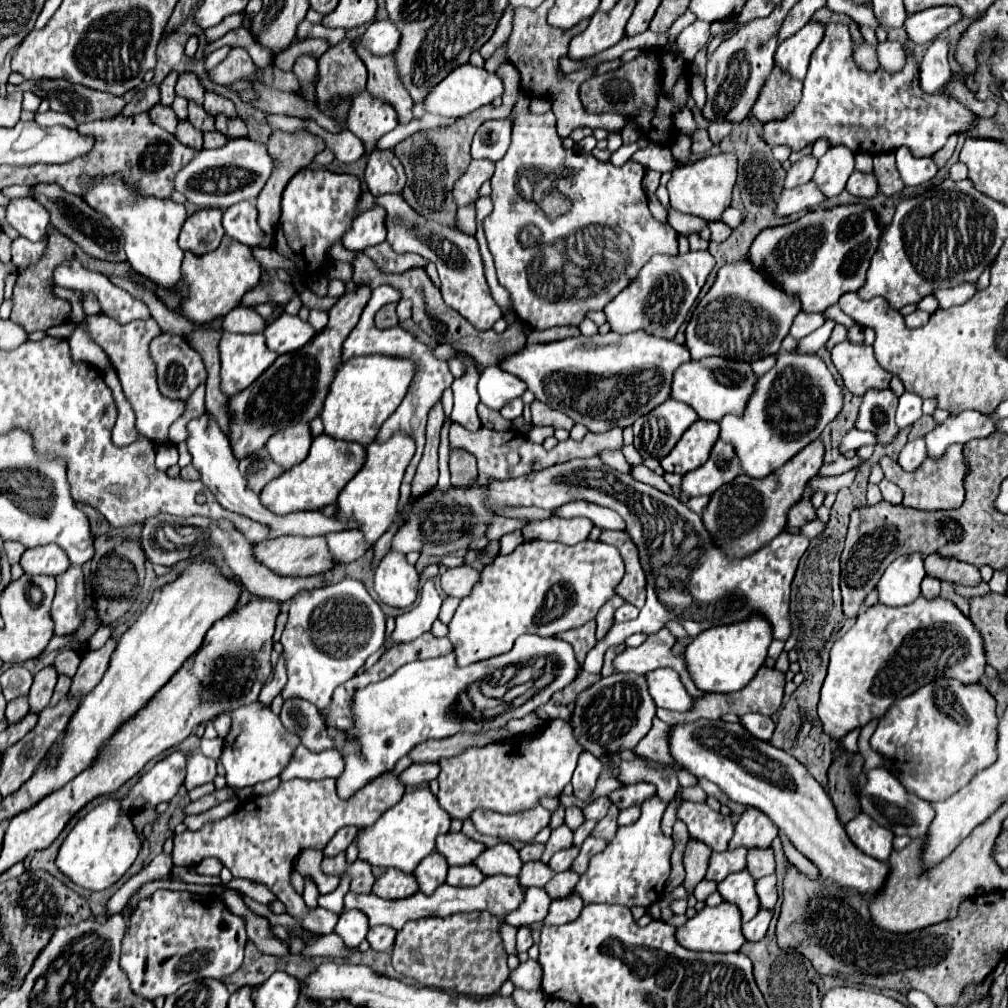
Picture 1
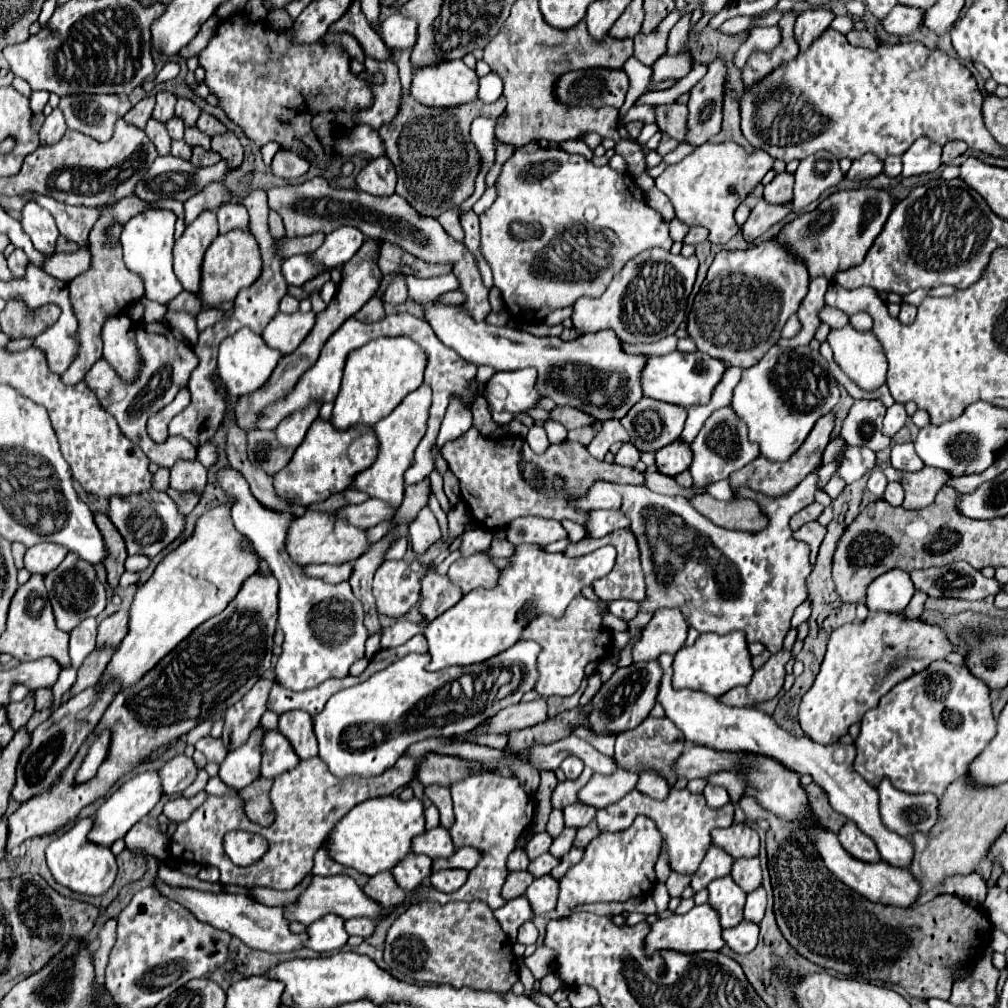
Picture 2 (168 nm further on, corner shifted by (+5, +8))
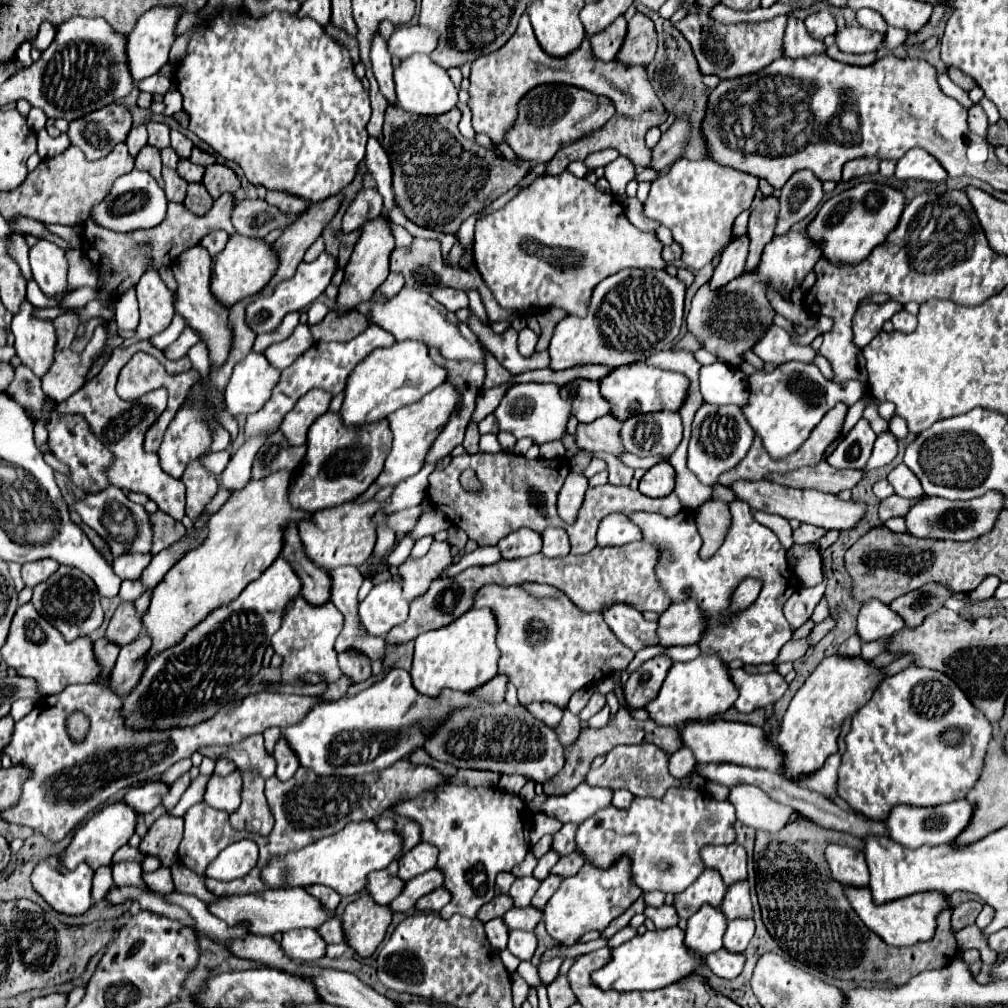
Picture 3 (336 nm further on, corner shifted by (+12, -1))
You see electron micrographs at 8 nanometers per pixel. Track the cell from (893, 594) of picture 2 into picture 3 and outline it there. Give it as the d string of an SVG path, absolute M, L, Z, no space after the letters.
M870 599L860 607L858 613L858 635L862 641L876 641L890 637L904 627L904 619L896 615L890 605L880 603L880 599Z

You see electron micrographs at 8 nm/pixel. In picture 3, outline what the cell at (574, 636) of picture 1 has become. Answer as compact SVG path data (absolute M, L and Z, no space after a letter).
M496 583L484 585L474 595L474 605L488 605L500 623L498 631L498 649L502 657L498 661L498 673L506 673L518 689L518 699L522 705L532 701L548 701L558 707L566 707L572 693L584 685L596 683L598 679L608 677L612 671L624 671L634 659L634 651L626 649L610 627L604 623L600 613L584 613L568 597L534 597L522 587L504 587Z

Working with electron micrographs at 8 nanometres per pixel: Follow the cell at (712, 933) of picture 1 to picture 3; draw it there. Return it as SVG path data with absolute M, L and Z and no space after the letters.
M680 927L654 929L646 931L644 935L636 935L628 943L612 949L612 959L602 969L592 973L592 981L600 989L616 989L616 991L660 989L690 975L702 963L704 959L696 959L696 955L692 955L692 951L684 947L684 929Z

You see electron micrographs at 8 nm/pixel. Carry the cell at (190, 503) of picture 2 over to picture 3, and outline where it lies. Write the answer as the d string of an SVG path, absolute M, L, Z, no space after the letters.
M162 511L152 513L152 529L154 529L152 555L156 555L156 553L160 553L162 549L170 547L172 543L176 543L176 541L186 533L186 527L184 527L180 521L164 515Z

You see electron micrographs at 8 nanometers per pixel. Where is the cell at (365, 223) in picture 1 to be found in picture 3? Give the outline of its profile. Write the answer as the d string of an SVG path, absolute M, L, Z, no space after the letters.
M322 251L322 253L318 255L318 259L312 261L312 263L304 263L304 261L302 261L302 263L298 265L296 273L294 273L290 279L282 281L282 283L276 287L276 291L274 291L272 295L258 297L256 301L252 301L252 303L246 307L246 315L248 315L250 327L252 327L256 333L272 331L272 329L282 321L282 317L284 317L286 313L306 309L306 307L308 307L312 301L316 301L318 295L322 295L322 291L330 285L330 281L332 281L332 277L334 277L336 269L338 269L338 259L336 259L334 255L330 255L330 253L326 253L326 251Z

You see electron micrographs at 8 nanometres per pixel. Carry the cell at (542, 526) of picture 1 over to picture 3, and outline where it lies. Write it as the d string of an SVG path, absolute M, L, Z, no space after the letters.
M518 529L500 539L498 543L504 559L516 559L516 557L528 557L532 553L542 551L542 537L536 531Z

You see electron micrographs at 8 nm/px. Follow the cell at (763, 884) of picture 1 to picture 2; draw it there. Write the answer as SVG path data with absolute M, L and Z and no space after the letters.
M763 886L761 890L755 890L755 894L747 894L747 902L743 908L743 920L759 924L765 914L765 904L767 904L767 898L765 898Z

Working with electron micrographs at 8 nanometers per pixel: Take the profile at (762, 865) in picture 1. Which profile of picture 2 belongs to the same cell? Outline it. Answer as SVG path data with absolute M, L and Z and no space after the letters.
M759 858L735 860L733 870L731 870L731 878L745 894L757 890L761 886L761 864L759 864Z

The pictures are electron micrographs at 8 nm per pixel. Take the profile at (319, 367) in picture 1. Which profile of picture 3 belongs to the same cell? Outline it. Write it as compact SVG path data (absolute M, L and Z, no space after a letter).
M382 213L380 219L372 219L372 221L366 223L358 243L354 245L352 257L350 257L348 265L344 267L344 281L338 287L338 297L336 297L338 315L346 315L348 311L358 307L360 303L366 303L366 301L372 299L374 291L384 283L384 279L390 273L388 259L390 259L390 251L392 249L394 249L394 239L390 235L390 229L388 229L388 223L386 223L386 215Z

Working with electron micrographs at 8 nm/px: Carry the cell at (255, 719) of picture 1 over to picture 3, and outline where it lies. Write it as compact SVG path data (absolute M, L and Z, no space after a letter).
M232 771L232 775L220 777L220 775L212 775L208 785L206 785L206 795L204 801L210 807L222 809L222 811L236 811L236 807L240 805L240 771Z

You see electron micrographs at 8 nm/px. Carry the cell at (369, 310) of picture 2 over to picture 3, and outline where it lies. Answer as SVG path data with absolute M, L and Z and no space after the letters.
M330 311L320 323L310 325L310 331L314 341L348 341L362 333L368 325L368 319L358 311L350 311L342 317Z

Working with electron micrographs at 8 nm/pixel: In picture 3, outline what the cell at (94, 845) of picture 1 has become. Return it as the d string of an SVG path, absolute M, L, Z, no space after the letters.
M52 855L36 865L32 885L52 909L80 915L92 905L92 877L92 867L78 865L74 871L68 871L60 863L60 855Z

